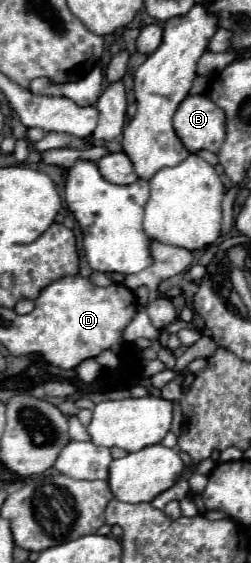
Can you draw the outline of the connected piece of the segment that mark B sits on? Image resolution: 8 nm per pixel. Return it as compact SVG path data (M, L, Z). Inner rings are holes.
M189 95L179 105L173 127L189 153L203 149L219 153L225 141L225 111L207 95Z

